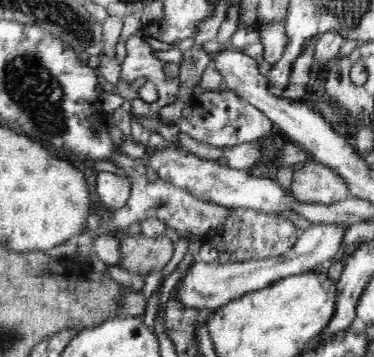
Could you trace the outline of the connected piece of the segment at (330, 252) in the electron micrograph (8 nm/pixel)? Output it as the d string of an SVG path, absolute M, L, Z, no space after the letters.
M314 223L308 230L302 232L302 236L297 239L294 247L276 258L208 264L197 257L186 273L181 275L180 282L176 290L172 291L170 298L179 302L178 305L182 305L184 309L206 309L212 312L247 293L263 290L274 285L278 280L306 273L326 260L338 258L344 245L344 238L348 234L346 230L350 230L349 223Z

